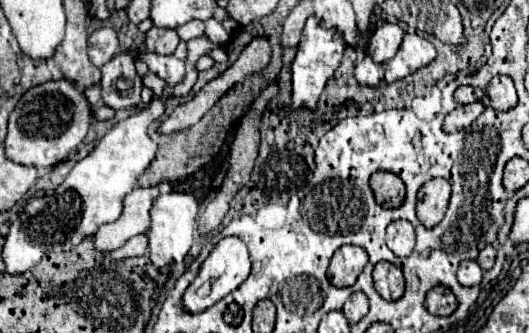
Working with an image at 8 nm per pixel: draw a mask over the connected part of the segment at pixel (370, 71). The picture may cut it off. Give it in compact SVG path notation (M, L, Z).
M369 54L355 66L355 78L361 86L379 86L383 74L385 74L385 66L373 62Z

